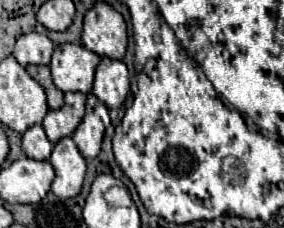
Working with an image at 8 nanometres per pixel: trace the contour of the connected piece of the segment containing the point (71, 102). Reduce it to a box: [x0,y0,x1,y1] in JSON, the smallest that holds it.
[43,92,87,144]

